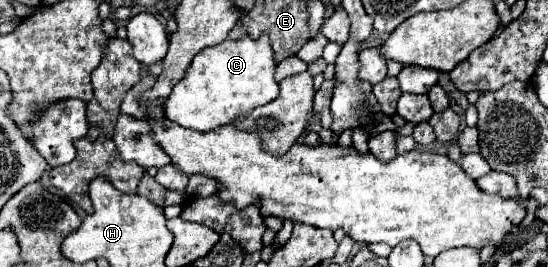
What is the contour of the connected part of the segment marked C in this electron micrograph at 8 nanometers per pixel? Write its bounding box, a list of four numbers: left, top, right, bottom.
[164,34,278,132]

